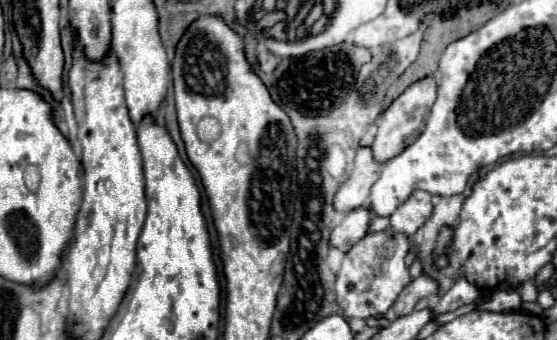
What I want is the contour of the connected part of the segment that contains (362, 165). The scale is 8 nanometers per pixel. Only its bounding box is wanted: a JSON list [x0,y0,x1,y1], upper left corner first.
[333,147,383,211]

